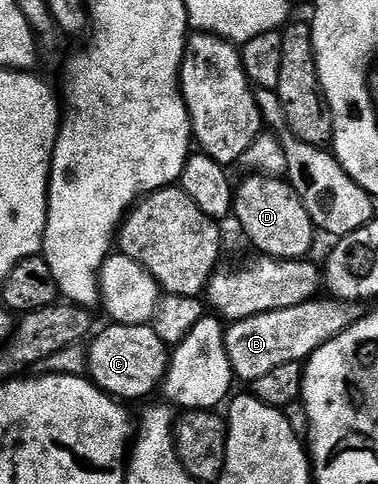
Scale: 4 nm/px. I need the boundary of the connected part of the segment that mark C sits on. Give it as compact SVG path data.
M111 324L108 327L108 330L103 330L100 334L98 331L94 335L90 343L92 344L91 354L89 350L85 358L90 381L116 400L143 398L154 390L156 393L160 389L163 377L167 374L169 347L163 343L161 336L157 336L154 325Z

